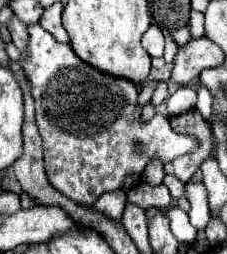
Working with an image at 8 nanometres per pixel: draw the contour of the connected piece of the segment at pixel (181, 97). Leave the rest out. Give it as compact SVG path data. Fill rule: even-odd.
M179 87L169 99L167 99L167 111L171 117L179 115L179 113L185 113L189 109L195 107L195 101L197 101L197 93L193 87Z

